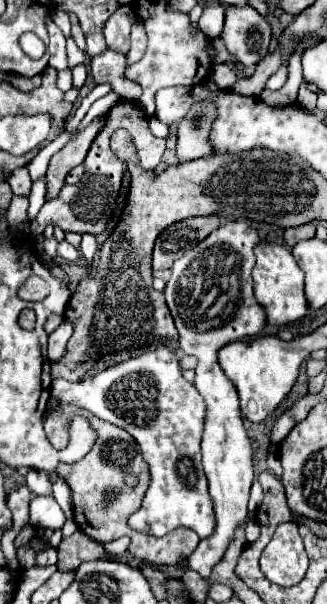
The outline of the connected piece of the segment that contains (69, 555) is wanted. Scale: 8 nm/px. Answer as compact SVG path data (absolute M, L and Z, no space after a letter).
M75 531L59 545L57 569L63 573L73 573L73 569L89 559L109 559L109 555L103 551L101 543L87 537L83 531Z

